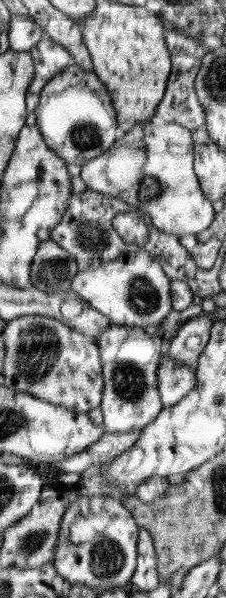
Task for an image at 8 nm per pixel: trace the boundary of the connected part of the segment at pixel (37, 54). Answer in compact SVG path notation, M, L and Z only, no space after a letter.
M43 36L34 49L28 50L35 63L35 79L31 80L31 85L27 88L26 109L27 113L34 111L39 105L40 96L47 82L69 64L73 63L73 57L59 42L53 41L47 36Z

